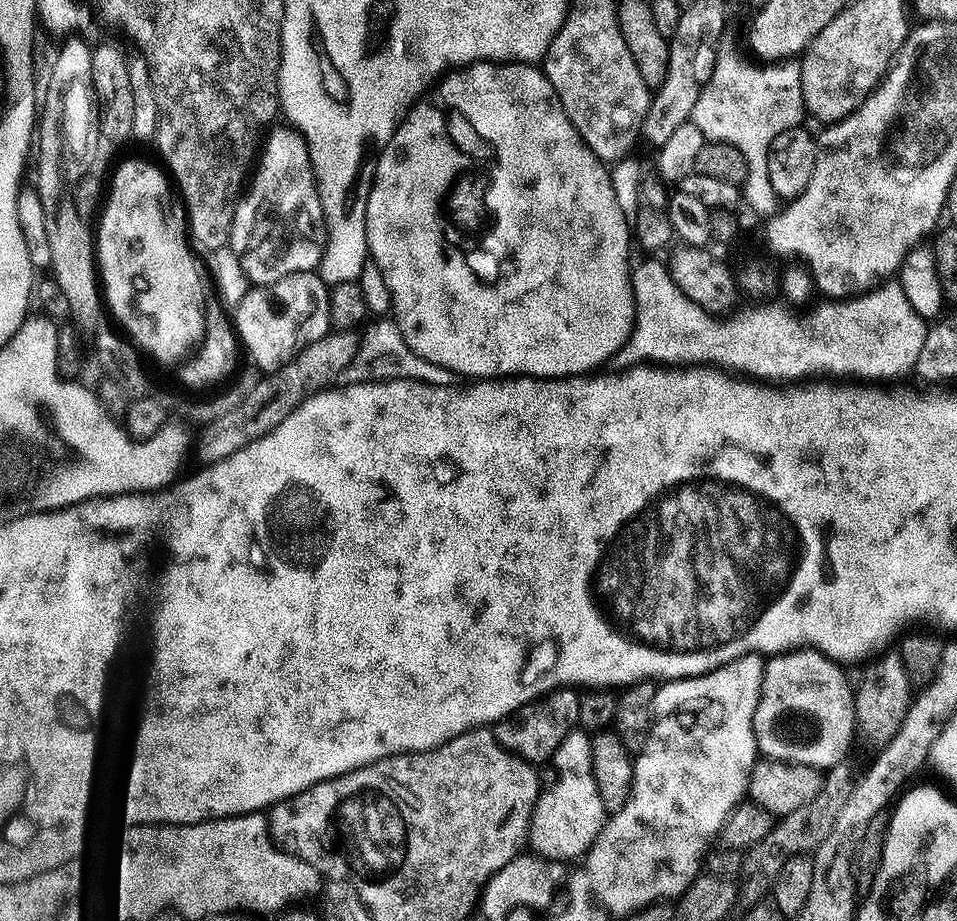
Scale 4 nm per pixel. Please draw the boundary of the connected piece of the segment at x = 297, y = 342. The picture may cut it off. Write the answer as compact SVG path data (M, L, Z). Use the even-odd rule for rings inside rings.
M315 271L297 272L285 280L271 285L270 290L249 290L243 302L234 310L234 327L243 351L264 372L279 373L285 366L295 361L300 353L311 344L329 335L332 328L330 306L328 305L329 285L325 284Z

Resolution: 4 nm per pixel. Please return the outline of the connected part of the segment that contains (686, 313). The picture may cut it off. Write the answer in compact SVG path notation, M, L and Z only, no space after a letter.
M646 258L640 265L631 269L632 274L632 293L634 294L634 302L636 303L636 317L634 318L634 326L630 338L624 345L617 350L614 357L614 364L617 369L635 368L637 364L649 363L653 366L715 366L721 370L731 370L736 374L743 374L748 378L755 378L760 382L800 382L805 378L859 378L864 382L892 382L895 376L904 376L907 372L911 373L915 369L918 362L918 354L922 354L922 342L926 342L926 334L929 325L918 314L918 310L914 310L914 306L910 306L910 302L906 299L906 290L902 290L902 286L898 282L885 282L867 292L859 293L855 296L847 298L828 298L817 306L813 312L808 312L799 320L795 316L791 307L779 308L778 305L772 304L769 308L756 308L753 312L744 312L737 320L728 321L728 318L721 318L719 315L706 311L702 306L698 306L694 302L690 302L690 298L686 298L686 294L682 294L682 290L678 290L678 286L674 282L669 265L664 264L658 258Z

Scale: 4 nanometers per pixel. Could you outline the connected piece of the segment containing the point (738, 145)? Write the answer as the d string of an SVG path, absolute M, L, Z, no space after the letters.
M717 51L712 77L704 85L698 102L694 102L691 123L702 130L705 141L729 144L742 154L746 162L744 201L757 217L767 218L782 208L780 195L770 186L770 146L782 130L799 125L806 116L800 94L800 65L789 58L765 66L751 59L743 60L736 52L724 51Z

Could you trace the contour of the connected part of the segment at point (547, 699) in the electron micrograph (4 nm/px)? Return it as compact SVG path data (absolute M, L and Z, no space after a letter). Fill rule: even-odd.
M557 688L547 696L532 700L495 725L498 742L506 750L516 753L533 765L540 766L543 760L544 763L551 761L554 750L562 746L562 738L566 738L566 734L577 727L580 697L581 693L575 688Z

